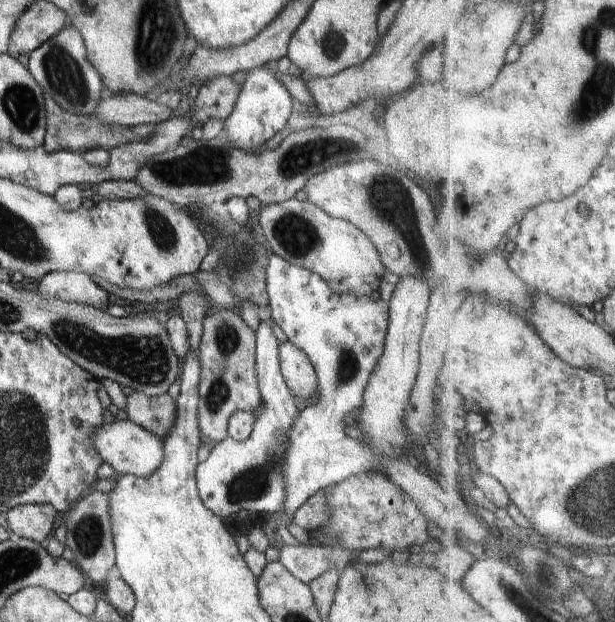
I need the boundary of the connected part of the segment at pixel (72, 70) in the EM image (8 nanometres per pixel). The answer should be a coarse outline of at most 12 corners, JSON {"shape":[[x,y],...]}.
{"shape":[[67,25],[26,67],[59,107],[89,117],[104,95]]}

